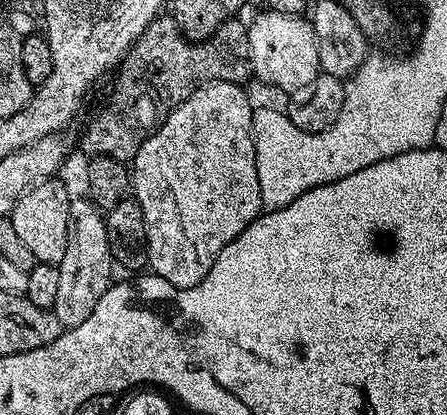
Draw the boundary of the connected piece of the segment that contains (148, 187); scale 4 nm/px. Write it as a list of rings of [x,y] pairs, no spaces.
[[[225,81],[199,86],[155,132],[149,134],[130,161],[130,189],[142,207],[142,219],[146,223],[148,265],[155,276],[166,279],[166,283],[174,283],[179,289],[202,283],[210,267],[214,267],[214,259],[218,259],[222,247],[233,241],[262,212],[252,138],[254,105],[248,102],[244,91],[244,85]]]

